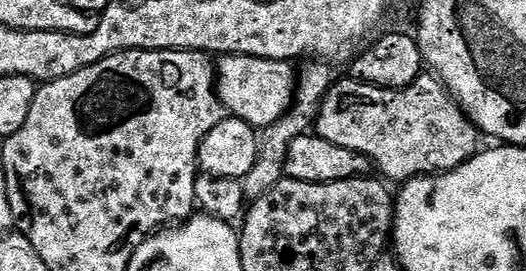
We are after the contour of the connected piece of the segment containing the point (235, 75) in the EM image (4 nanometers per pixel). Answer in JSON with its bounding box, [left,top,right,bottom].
[217,55,299,129]

